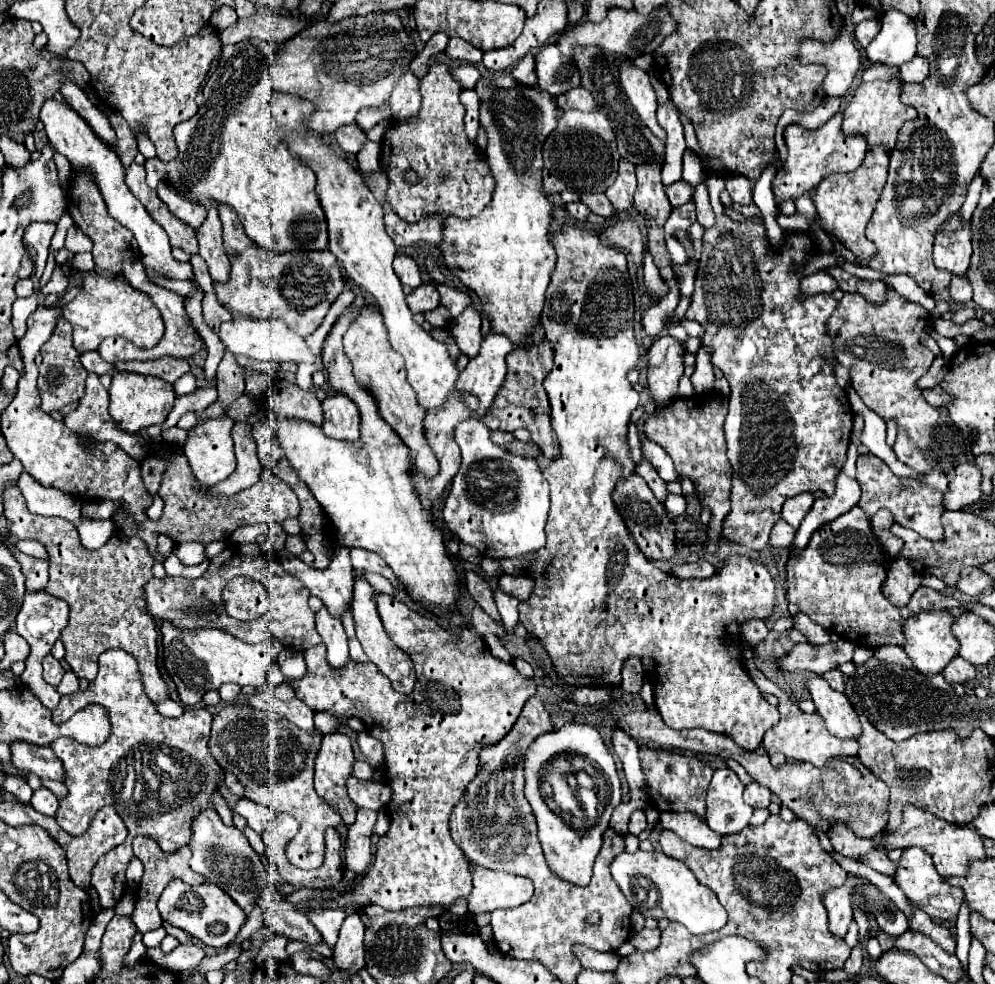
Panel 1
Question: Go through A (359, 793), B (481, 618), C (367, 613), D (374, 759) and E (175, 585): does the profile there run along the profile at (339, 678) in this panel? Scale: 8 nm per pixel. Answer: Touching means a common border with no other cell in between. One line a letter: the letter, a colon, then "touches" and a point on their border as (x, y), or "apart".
A: touches (391, 792)
B: touches (477, 631)
C: touches (392, 641)
D: touches (379, 742)
E: touches (311, 646)

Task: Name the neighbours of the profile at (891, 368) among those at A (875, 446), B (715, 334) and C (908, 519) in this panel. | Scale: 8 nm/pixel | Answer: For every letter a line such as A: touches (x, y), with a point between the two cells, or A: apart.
A: touches (867, 404)
B: touches (831, 334)
C: touches (937, 468)

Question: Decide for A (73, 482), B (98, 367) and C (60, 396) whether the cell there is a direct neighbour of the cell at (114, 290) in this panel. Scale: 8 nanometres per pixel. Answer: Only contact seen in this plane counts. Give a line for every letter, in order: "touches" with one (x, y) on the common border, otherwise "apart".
A: touches (70, 300)
B: touches (88, 351)
C: touches (72, 333)

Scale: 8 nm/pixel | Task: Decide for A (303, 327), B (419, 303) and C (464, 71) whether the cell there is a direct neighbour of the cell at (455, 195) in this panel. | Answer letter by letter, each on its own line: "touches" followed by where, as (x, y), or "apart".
A: apart
B: apart
C: touches (456, 79)

